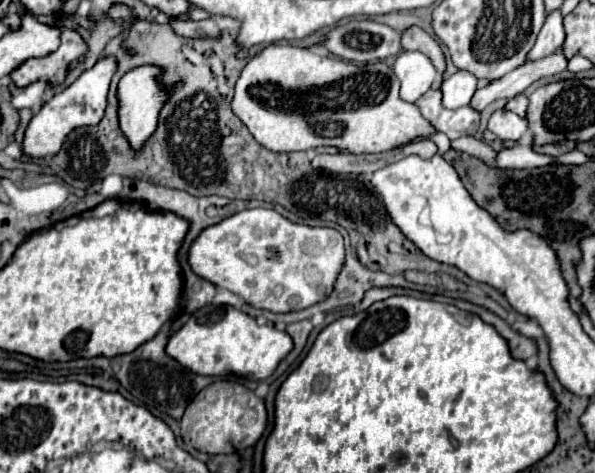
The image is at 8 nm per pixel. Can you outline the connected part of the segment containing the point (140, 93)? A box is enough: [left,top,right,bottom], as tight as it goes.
[118,65,168,149]

